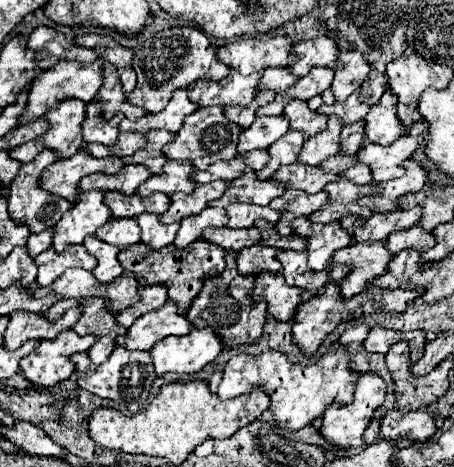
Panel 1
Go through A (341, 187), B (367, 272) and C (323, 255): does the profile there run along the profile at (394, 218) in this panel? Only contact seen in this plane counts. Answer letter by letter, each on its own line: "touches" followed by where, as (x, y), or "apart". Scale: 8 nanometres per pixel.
A: touches (356, 215)
B: touches (369, 241)
C: touches (346, 230)

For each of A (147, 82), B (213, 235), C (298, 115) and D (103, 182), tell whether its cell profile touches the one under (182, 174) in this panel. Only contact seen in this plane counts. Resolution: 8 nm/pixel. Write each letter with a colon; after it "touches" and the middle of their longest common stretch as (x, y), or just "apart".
A: apart
B: apart
C: apart
D: touches (143, 183)

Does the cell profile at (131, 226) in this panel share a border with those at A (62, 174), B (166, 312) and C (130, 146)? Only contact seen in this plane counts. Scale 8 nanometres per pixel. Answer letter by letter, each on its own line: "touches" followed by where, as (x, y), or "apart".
A: apart
B: apart
C: apart

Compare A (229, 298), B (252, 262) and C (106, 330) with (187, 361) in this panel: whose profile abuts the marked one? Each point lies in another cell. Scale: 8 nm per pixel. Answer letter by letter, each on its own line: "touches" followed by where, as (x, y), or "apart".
A: touches (215, 331)
B: apart
C: apart

